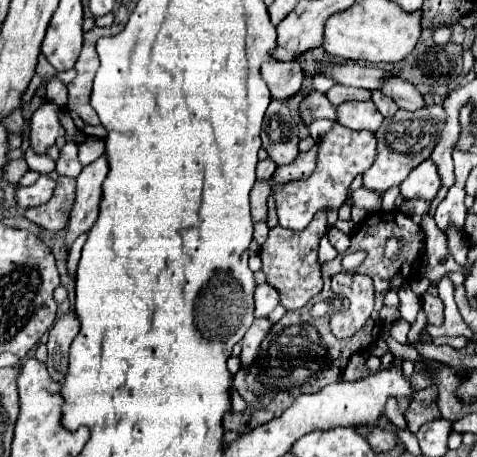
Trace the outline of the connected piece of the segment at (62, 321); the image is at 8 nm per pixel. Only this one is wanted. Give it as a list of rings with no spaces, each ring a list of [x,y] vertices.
[[[71,307],[63,317],[59,317],[55,321],[55,325],[49,331],[49,341],[47,341],[47,351],[49,351],[47,371],[55,373],[55,381],[63,381],[63,377],[67,375],[69,345],[73,343],[73,339],[79,333],[79,325],[81,323],[77,321],[75,307]]]

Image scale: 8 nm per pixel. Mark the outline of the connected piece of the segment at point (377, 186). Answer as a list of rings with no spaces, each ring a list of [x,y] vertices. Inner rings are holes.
[[[427,105],[415,113],[397,111],[393,117],[385,119],[377,129],[377,159],[363,173],[363,187],[375,193],[383,193],[393,185],[401,185],[403,179],[425,159],[429,159],[433,147],[439,141],[439,133],[445,127],[445,111],[441,105]]]

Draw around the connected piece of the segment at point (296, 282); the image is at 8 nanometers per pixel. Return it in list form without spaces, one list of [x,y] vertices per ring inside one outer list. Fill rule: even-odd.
[[[319,211],[313,221],[309,223],[307,229],[303,231],[289,231],[283,227],[273,227],[269,231],[267,241],[261,245],[261,261],[263,261],[263,273],[267,275],[267,283],[279,291],[281,305],[287,311],[303,309],[321,289],[323,289],[323,279],[321,279],[321,265],[317,261],[317,249],[319,249],[319,239],[327,231],[327,217],[325,211]],[[277,263],[281,265],[281,271],[277,273],[275,267]]]

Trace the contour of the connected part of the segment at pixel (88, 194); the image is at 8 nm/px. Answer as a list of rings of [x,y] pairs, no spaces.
[[[99,157],[91,165],[83,167],[81,175],[77,177],[77,191],[75,203],[67,221],[67,235],[65,235],[65,249],[69,251],[75,239],[81,233],[87,233],[99,215],[99,199],[101,199],[101,185],[109,173],[109,165],[105,157]]]

